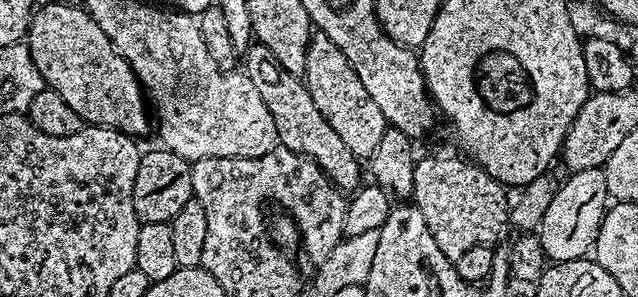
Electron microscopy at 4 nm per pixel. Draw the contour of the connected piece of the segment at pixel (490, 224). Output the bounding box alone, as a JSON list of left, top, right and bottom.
[411,156,510,263]

